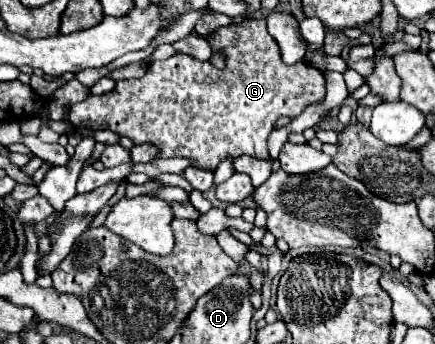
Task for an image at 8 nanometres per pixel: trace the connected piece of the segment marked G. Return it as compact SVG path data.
M260 17L260 19L246 19L244 23L240 25L228 25L228 27L220 27L212 37L208 37L208 43L220 51L224 57L226 57L226 67L224 69L216 69L210 61L198 61L198 59L192 59L190 55L184 55L184 53L176 53L174 57L166 59L166 61L152 61L146 69L146 75L140 77L140 79L128 79L128 81L118 81L116 83L116 89L110 91L110 93L104 93L104 95L88 95L88 99L80 101L80 103L74 103L70 107L70 113L68 113L68 121L74 125L74 127L88 127L88 129L110 129L110 131L116 131L120 133L122 137L130 137L136 145L140 143L154 143L156 147L160 147L160 155L158 157L188 157L196 163L196 167L202 167L202 169L210 169L214 171L218 167L220 161L224 161L226 157L240 157L240 155L252 155L256 159L268 159L268 147L266 147L266 139L270 135L270 131L274 129L276 125L276 119L278 117L298 117L304 107L308 107L310 103L316 103L320 99L324 99L324 75L320 69L312 67L308 61L296 61L294 65L286 65L280 57L280 49L278 49L278 43L272 39L272 35L268 33L266 29L266 19Z

